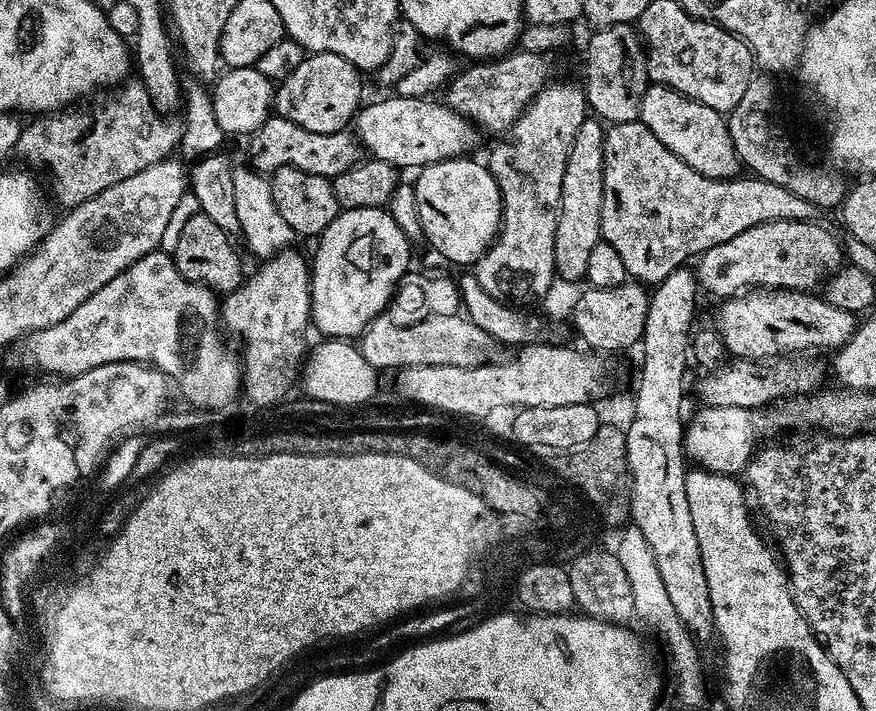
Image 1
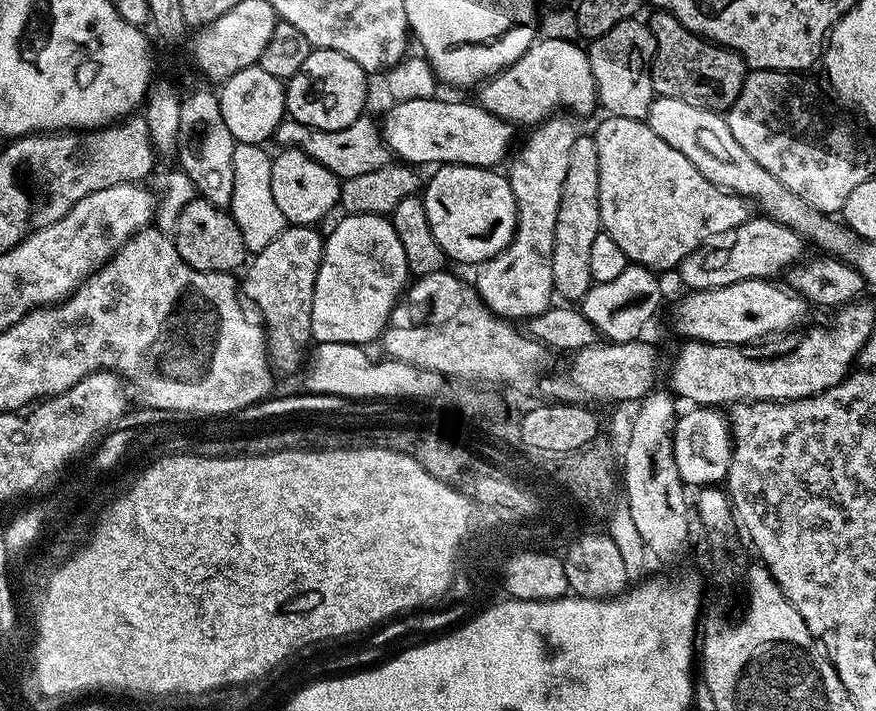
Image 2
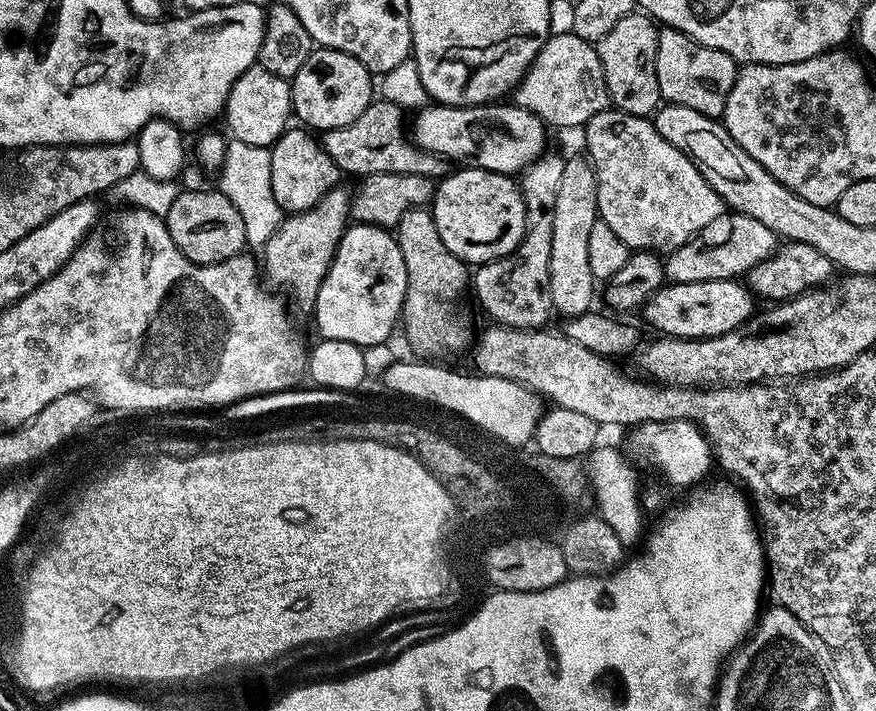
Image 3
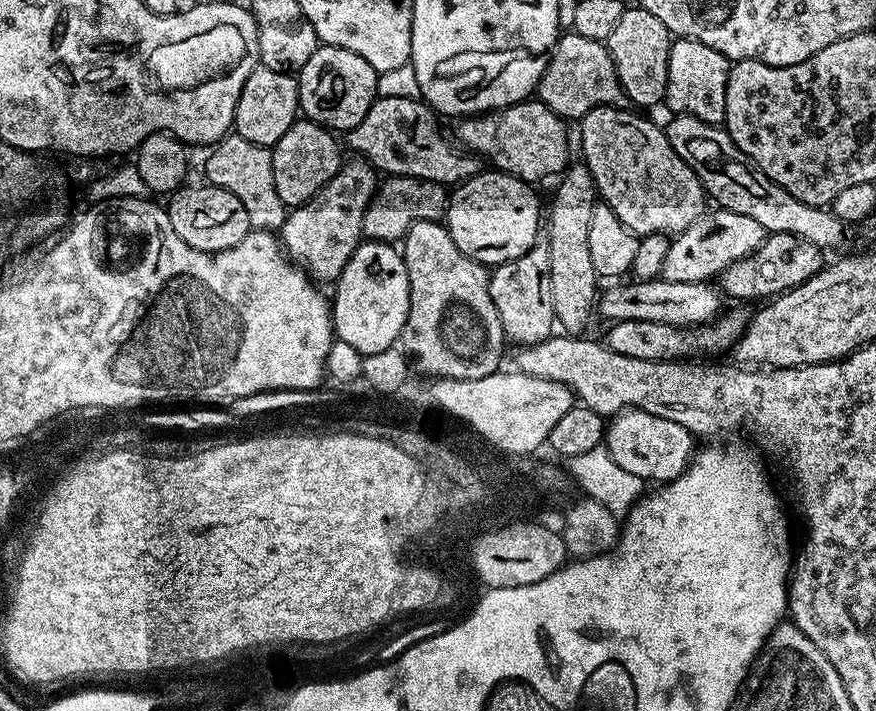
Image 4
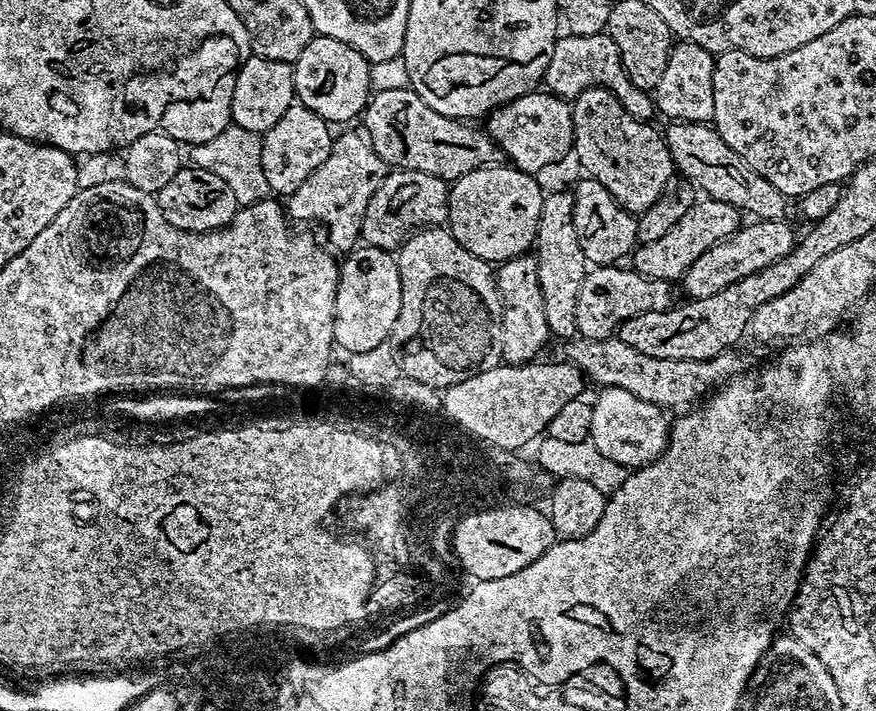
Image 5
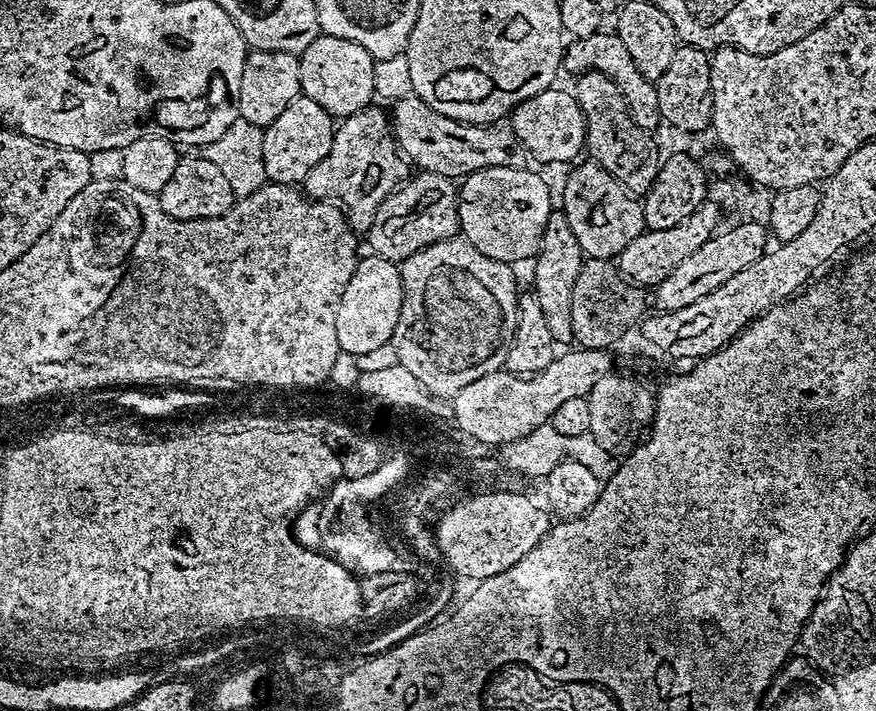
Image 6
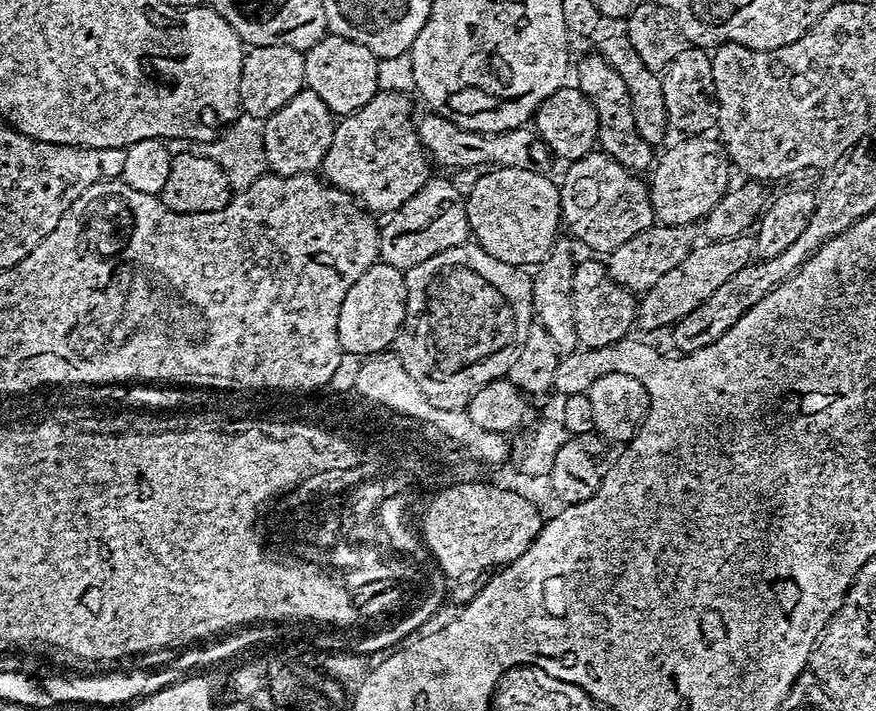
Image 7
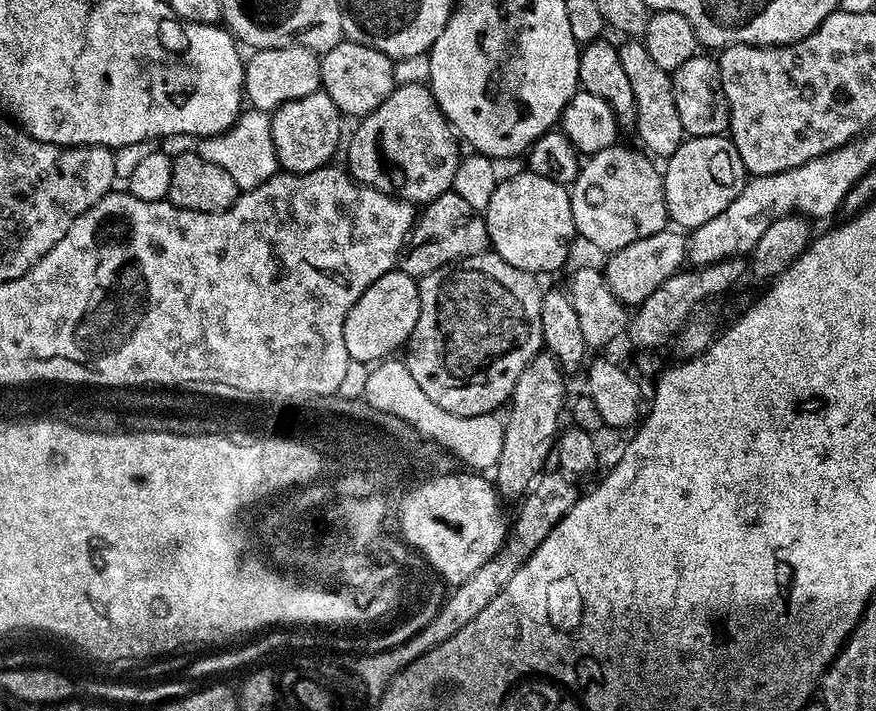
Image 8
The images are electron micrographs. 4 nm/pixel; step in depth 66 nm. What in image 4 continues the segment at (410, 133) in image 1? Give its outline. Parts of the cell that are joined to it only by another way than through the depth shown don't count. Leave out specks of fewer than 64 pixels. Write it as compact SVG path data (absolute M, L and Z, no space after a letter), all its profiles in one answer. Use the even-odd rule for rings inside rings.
M528 98L519 104L512 104L508 108L498 108L494 112L481 112L479 114L468 114L459 121L456 128L455 139L467 151L488 160L493 169L516 176L525 182L537 182L544 180L547 176L563 173L569 167L568 160L568 132L565 121L554 110L550 110L539 99Z

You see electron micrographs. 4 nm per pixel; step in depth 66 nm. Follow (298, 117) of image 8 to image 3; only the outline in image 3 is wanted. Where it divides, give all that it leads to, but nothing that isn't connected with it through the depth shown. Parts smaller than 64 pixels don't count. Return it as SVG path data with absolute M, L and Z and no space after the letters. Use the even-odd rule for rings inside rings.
M289 127L270 149L270 181L274 198L277 199L278 206L288 214L310 210L325 194L341 183L340 167L333 162L330 154L326 154L323 143L311 135L315 136L303 127Z

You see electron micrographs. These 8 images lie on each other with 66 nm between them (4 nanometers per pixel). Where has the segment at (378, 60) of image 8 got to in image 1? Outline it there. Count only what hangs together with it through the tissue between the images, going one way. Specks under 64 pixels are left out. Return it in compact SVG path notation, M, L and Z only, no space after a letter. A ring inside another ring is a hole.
M313 52L286 79L279 81L274 92L275 115L286 118L302 130L314 130L318 134L343 132L353 123L361 107L361 73L346 58L329 52Z

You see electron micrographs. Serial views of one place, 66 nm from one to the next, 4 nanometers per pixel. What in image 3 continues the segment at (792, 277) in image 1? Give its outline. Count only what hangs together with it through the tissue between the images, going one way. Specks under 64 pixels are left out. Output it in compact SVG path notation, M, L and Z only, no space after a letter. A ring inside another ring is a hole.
M737 215L735 226L729 227L728 232L712 232L712 240L704 240L700 244L697 238L686 242L678 251L669 253L665 264L672 264L676 272L667 272L665 277L675 284L689 284L690 282L735 280L743 277L758 262L762 262L767 256L772 255L778 247L778 237L770 230L770 226L762 226L758 218ZM736 224L740 229L736 229ZM737 239L737 240L736 240ZM731 240L736 244L728 245ZM696 248L704 248L704 252L696 252Z

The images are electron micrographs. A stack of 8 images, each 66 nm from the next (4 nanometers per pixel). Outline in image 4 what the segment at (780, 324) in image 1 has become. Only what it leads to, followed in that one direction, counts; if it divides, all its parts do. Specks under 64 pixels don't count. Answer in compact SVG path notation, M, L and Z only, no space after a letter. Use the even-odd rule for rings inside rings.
M661 278L639 280L632 284L620 284L598 300L598 316L607 322L617 320L645 320L662 322L679 328L690 328L694 324L707 324L721 315L722 296L711 283L668 282Z

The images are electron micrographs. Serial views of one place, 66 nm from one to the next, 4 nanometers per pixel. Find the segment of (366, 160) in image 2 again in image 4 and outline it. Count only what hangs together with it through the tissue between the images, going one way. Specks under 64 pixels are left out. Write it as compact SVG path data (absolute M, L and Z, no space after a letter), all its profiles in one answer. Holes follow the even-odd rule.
M379 97L366 110L366 118L358 126L347 129L346 136L349 146L356 151L353 153L367 160L380 174L426 178L445 186L463 184L472 176L480 175L481 157L451 139L448 141L436 119L437 113L423 99Z

